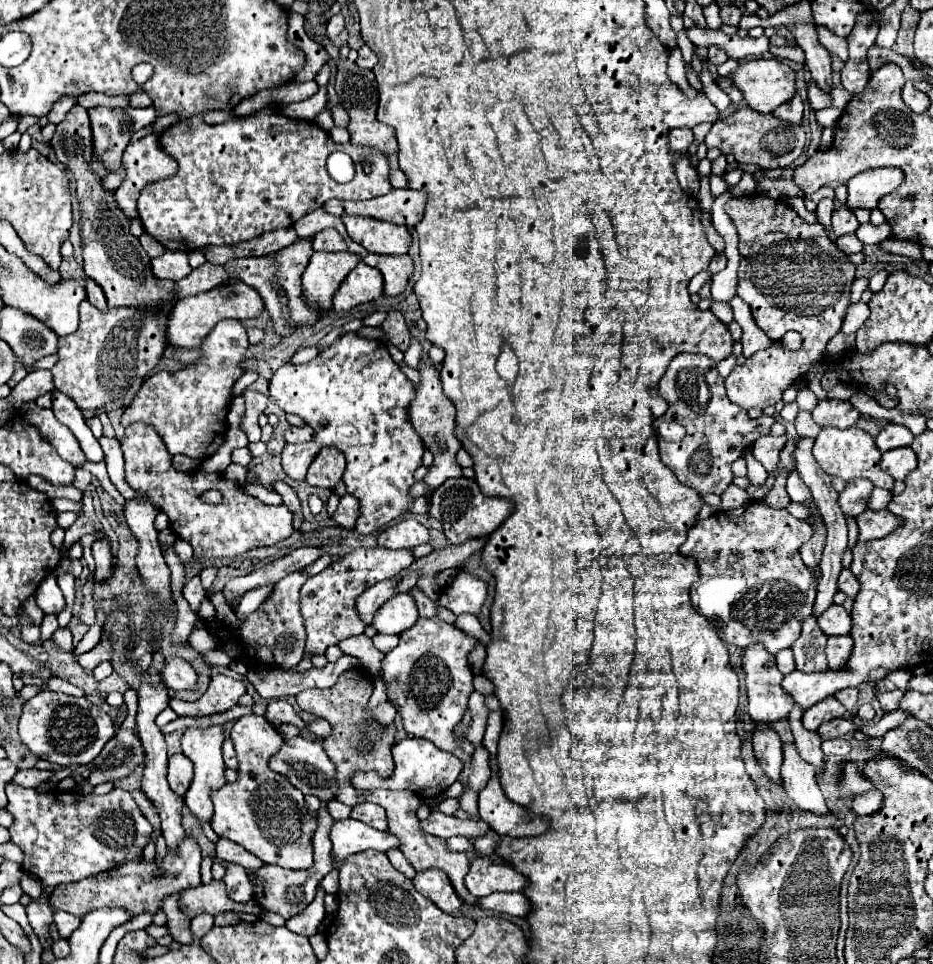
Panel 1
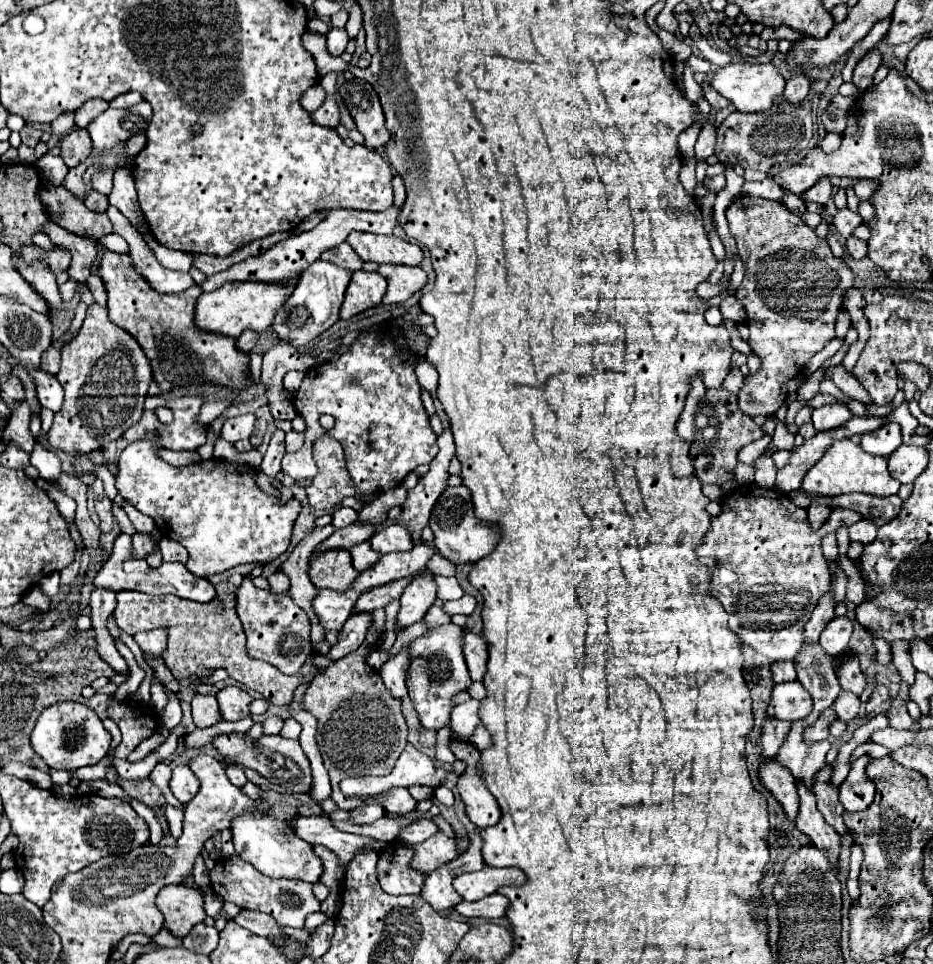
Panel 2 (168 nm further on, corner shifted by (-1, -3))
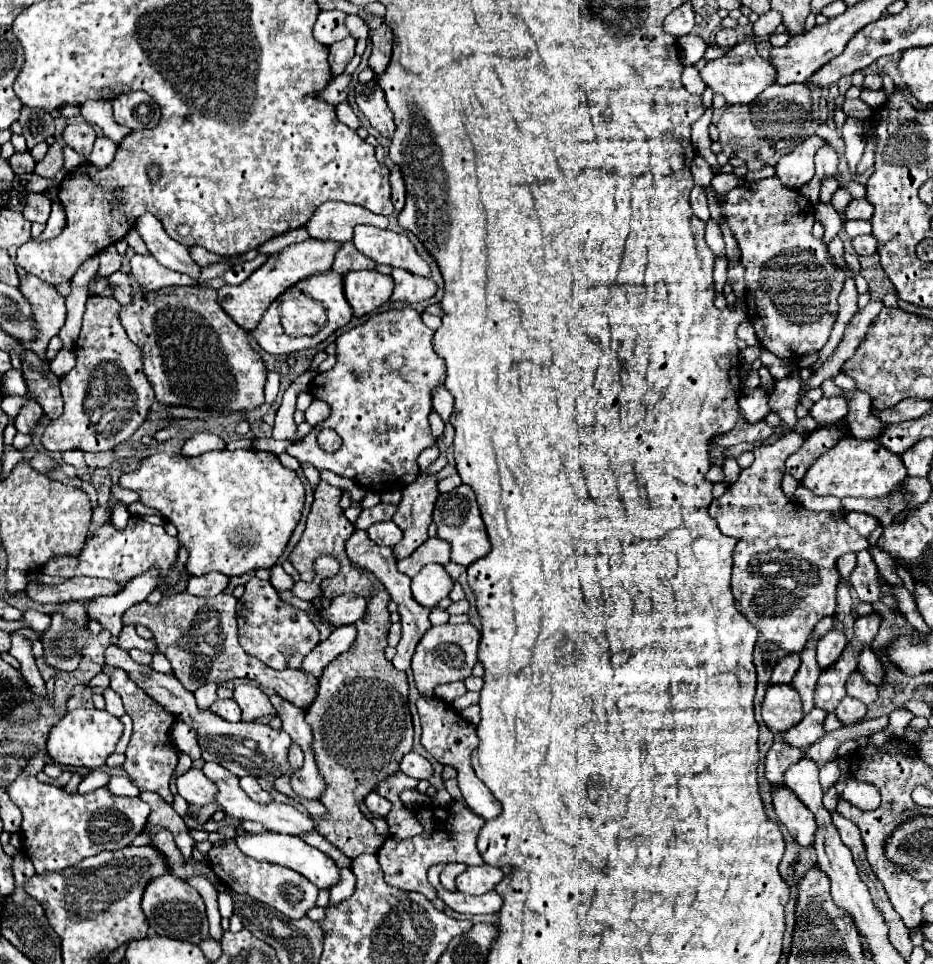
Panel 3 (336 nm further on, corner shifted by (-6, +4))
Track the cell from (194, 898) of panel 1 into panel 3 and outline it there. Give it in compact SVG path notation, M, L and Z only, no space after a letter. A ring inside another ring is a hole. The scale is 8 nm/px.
M161 876L159 880L153 880L147 886L147 892L143 894L143 912L149 918L151 930L159 936L167 938L179 938L193 944L199 944L203 936L209 934L207 918L205 918L205 904L195 888L191 888L185 880L177 876Z

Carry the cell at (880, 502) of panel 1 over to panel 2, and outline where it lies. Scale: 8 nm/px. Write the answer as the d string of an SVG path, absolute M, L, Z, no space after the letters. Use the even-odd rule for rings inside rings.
M756 483L742 485L722 499L722 513L712 519L712 527L696 553L716 553L718 567L716 575L712 577L712 593L728 613L736 615L736 619L730 619L730 629L742 639L742 643L750 645L770 661L794 659L804 643L804 625L810 619L818 599L830 587L828 565L820 543L828 533L836 533L842 525L852 525L858 519L862 517L856 511L832 509L828 521L820 529L812 529L806 509L796 507L786 493L776 489L762 489Z

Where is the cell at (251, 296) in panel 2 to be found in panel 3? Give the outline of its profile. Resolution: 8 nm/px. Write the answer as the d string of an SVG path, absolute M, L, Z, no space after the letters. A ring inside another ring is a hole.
M305 240L299 244L291 244L287 248L283 248L281 252L273 254L271 260L267 264L263 264L259 270L255 270L245 282L237 284L237 286L229 286L225 284L223 288L217 290L217 302L219 306L231 316L231 320L235 324L239 324L243 330L253 330L263 312L269 308L269 304L283 294L291 284L295 284L301 278L307 278L315 272L327 272L333 264L333 256L335 256L335 248L339 248L339 242L333 240Z

